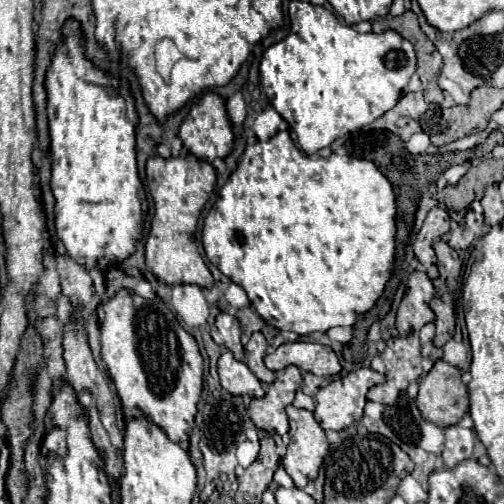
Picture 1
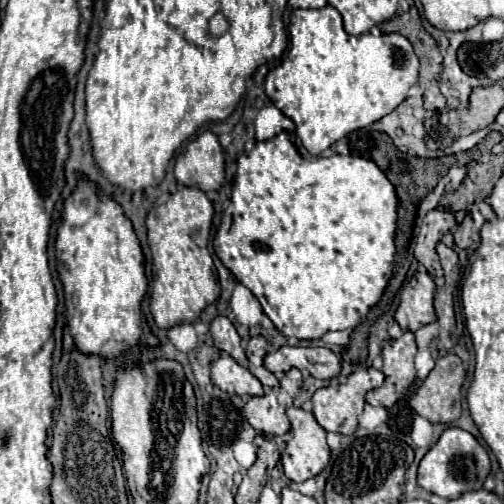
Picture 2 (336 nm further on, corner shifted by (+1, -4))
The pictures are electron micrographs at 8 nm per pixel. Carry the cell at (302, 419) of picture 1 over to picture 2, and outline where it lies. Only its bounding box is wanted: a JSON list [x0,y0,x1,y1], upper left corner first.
[282,407,330,483]

